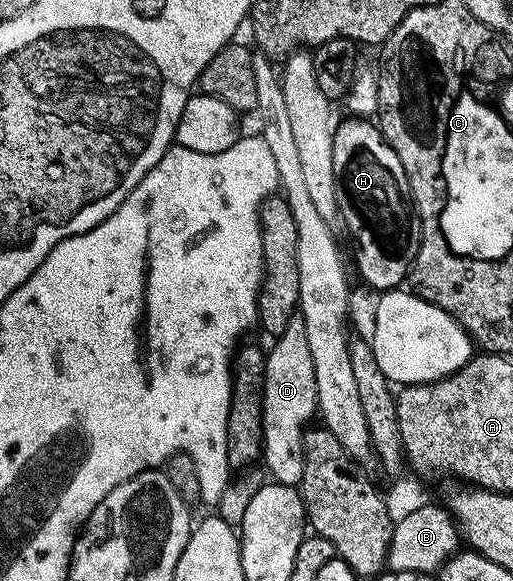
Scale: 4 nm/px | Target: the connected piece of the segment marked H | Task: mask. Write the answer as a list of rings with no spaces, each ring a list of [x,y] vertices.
[[[347,117],[335,128],[333,177],[337,181],[342,226],[347,226],[356,243],[351,251],[356,273],[375,293],[398,288],[402,284],[399,282],[410,276],[419,252],[419,217],[401,157],[393,153],[374,122],[363,117]]]

